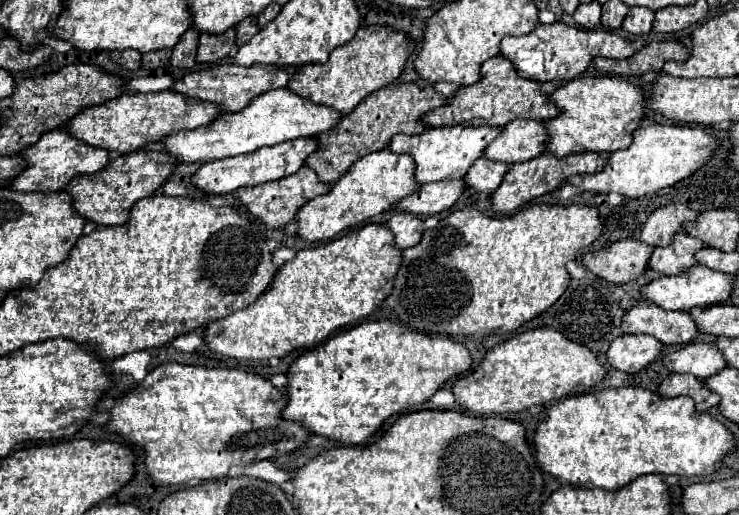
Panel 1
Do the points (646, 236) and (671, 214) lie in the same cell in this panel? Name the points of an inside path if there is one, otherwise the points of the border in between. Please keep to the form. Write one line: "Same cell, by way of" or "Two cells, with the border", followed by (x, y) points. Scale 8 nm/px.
Same cell, by way of (648, 228)

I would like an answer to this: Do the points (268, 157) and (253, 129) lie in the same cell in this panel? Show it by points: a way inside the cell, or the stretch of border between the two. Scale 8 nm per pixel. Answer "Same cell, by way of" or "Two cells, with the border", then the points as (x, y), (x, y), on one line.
Two cells, with the border (201, 164), (225, 159), (226, 157), (253, 153), (256, 152), (256, 149), (277, 145), (284, 141), (293, 141), (300, 137), (315, 138)

